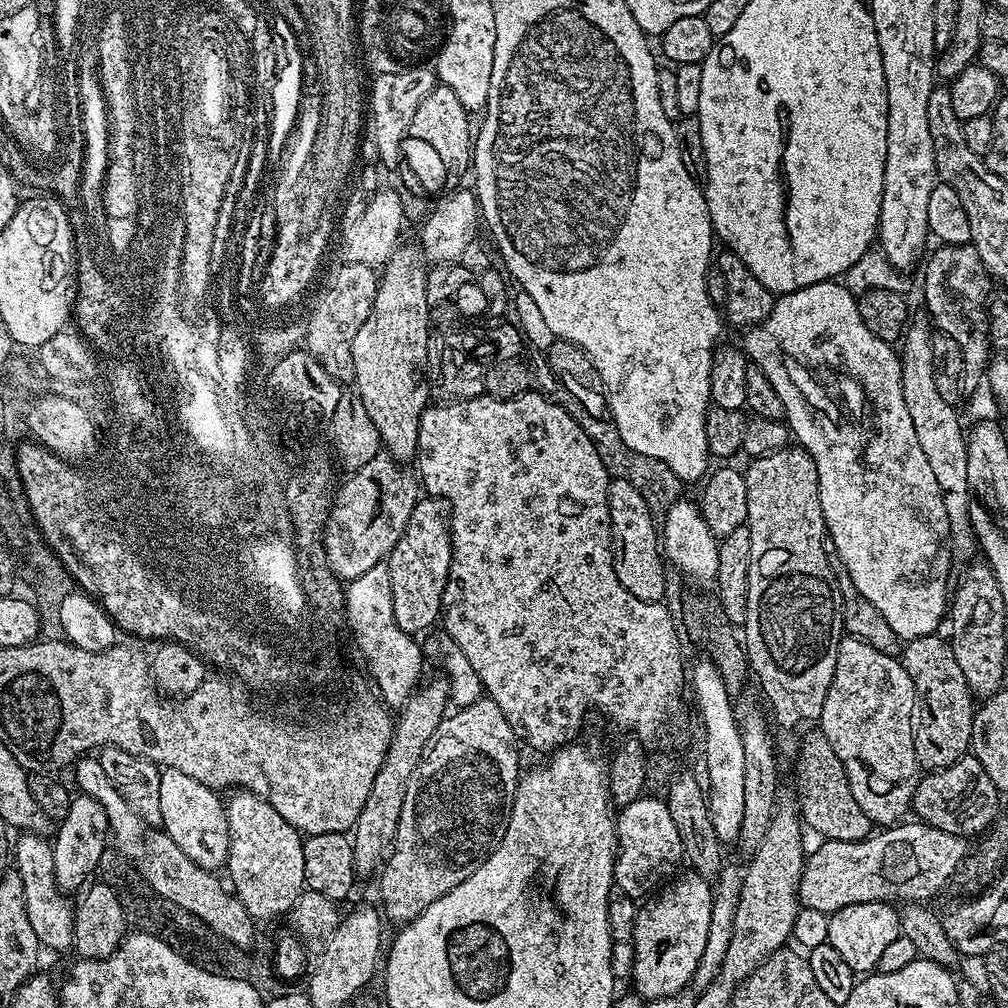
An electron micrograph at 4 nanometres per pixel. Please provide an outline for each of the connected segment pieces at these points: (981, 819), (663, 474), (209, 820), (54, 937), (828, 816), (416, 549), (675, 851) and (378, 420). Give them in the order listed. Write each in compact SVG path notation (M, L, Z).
M969 754L958 758L958 762L954 762L950 766L921 775L916 781L911 811L914 816L916 812L917 821L934 826L938 830L946 830L946 834L973 838L972 836L979 837L981 834L987 833L988 829L992 827L998 816L996 807L999 806L1000 800L1002 800L1001 793L997 792L994 782L990 782L990 774L986 774L986 770L982 770L982 762L978 762L976 756Z
M571 399L567 403L568 413L584 433L595 443L595 448L599 450L600 457L604 460L609 475L613 479L630 482L635 489L644 494L647 505L653 510L653 513L661 513L667 511L668 507L683 497L684 482L674 474L674 470L661 462L658 458L646 458L645 455L638 454L636 451L630 450L630 446L625 444L617 434L617 428L611 419L600 419L587 413L584 405L577 400Z
M166 768L161 771L159 805L162 806L162 830L174 838L174 843L203 868L220 870L228 863L228 847L232 837L228 835L228 814L223 799L219 800L213 789L202 786L198 778L182 774L182 770Z
M24 834L14 844L16 864L14 871L22 878L22 890L26 893L26 915L30 917L30 926L38 934L38 942L45 949L53 948L56 952L69 951L75 938L74 904L67 895L62 894L54 878L54 854L52 845L40 834Z
M823 734L815 735L805 738L800 748L800 757L796 760L796 788L800 791L799 815L803 823L809 829L812 827L824 840L865 840L873 831L873 822L862 810L862 806L858 806L854 790L850 790L850 782L846 778L840 756L834 754L830 742Z
M425 495L414 506L410 522L386 558L390 570L390 594L394 594L394 622L409 634L427 633L442 616L440 603L452 561L452 529L445 501Z
M649 794L619 809L616 846L614 884L623 895L633 898L644 898L655 893L661 885L671 881L681 871L680 864L682 868L685 863L682 838L678 835L678 826L674 826L674 818L670 818L667 803L663 799L655 800Z
M398 247L383 265L378 279L380 289L370 318L362 322L362 330L354 337L354 388L370 413L370 422L378 428L380 443L388 455L408 462L417 455L420 416L430 404L426 379L430 305L426 298L426 261L421 249Z

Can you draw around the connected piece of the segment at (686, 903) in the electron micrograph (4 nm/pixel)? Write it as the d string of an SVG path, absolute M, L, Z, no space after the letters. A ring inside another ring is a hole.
M687 875L661 887L639 905L636 913L631 938L634 963L630 984L636 987L633 988L635 995L643 999L663 1000L680 994L676 992L692 984L692 975L702 958L702 950L706 950L714 888L698 875Z

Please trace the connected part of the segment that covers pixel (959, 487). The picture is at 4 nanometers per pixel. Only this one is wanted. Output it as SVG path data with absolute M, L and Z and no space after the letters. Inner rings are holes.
M927 315L913 319L909 323L903 337L904 352L899 353L902 370L902 398L906 398L906 410L910 410L910 419L914 421L914 434L918 434L918 443L926 458L930 458L930 466L934 470L934 478L938 478L938 490L944 492L946 514L952 527L951 539L957 553L968 552L974 548L974 535L970 520L970 502L972 495L968 493L966 482L966 428L960 425L957 409L942 394L938 394L938 386L934 383L934 335L933 325Z

